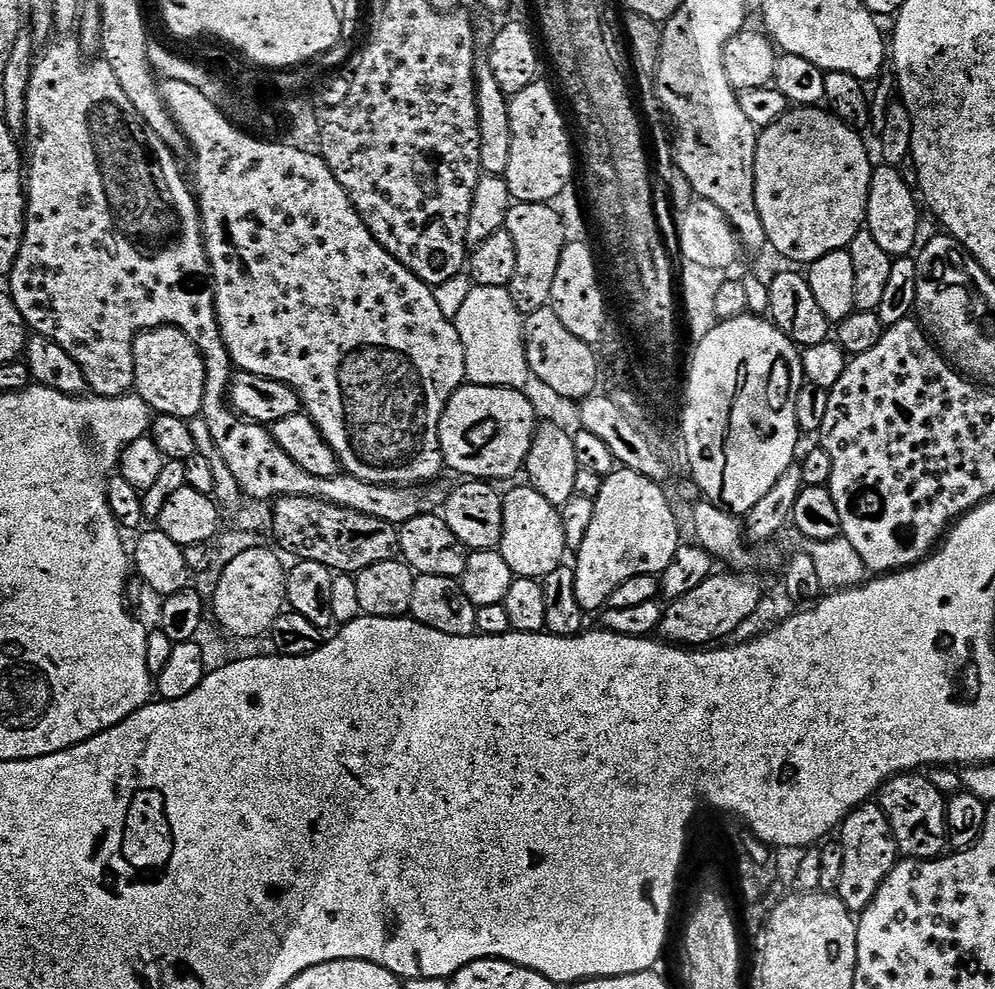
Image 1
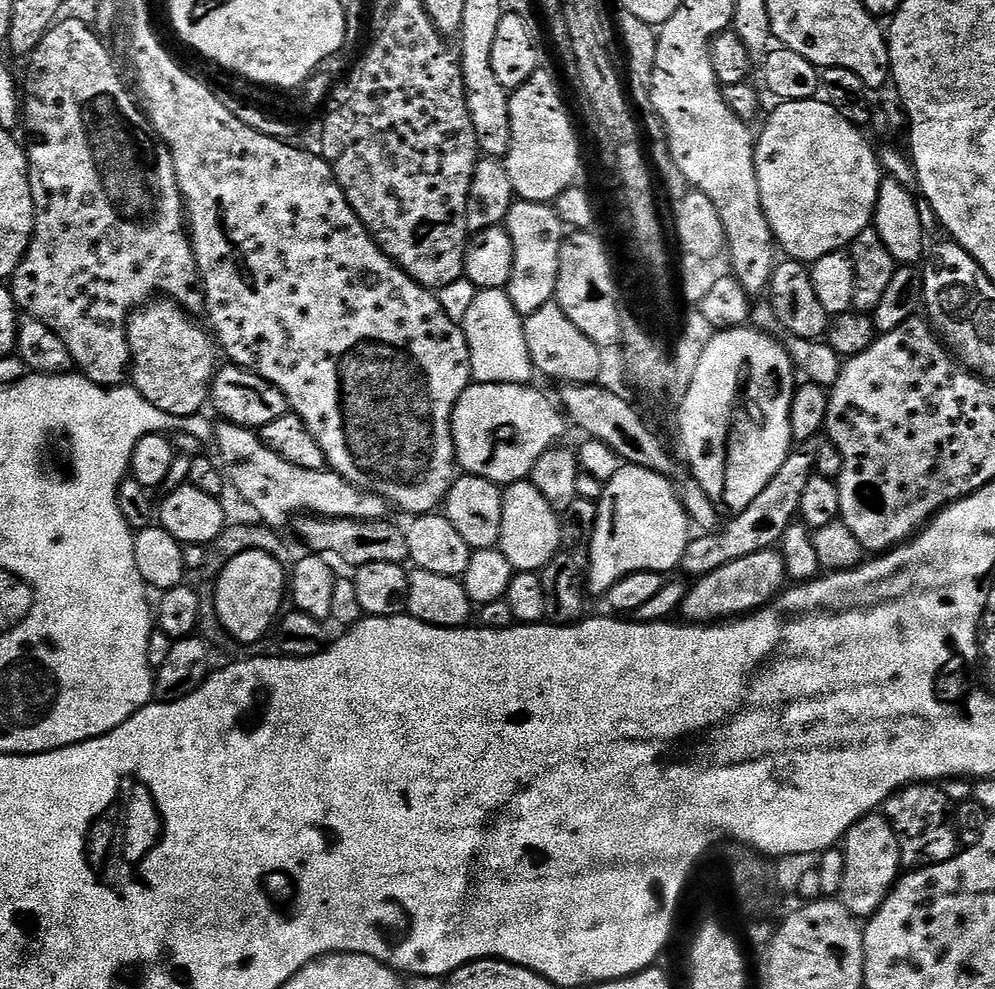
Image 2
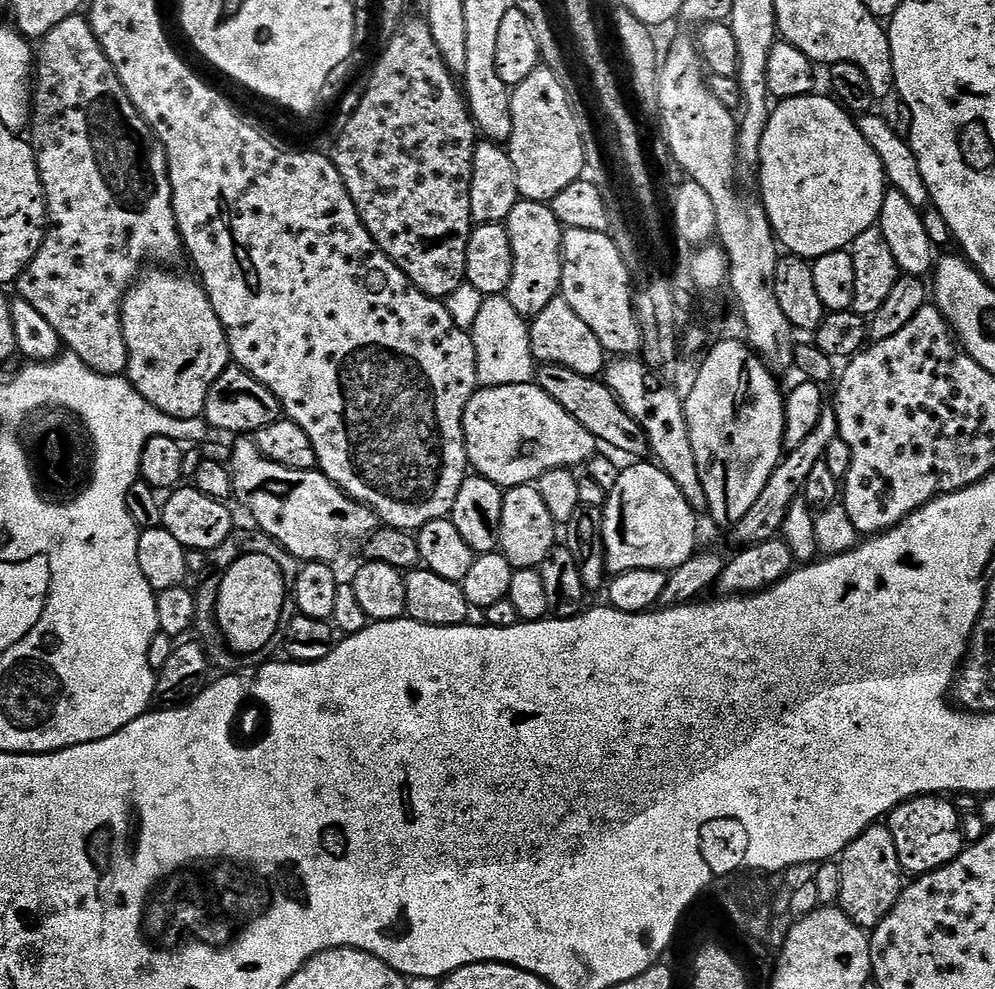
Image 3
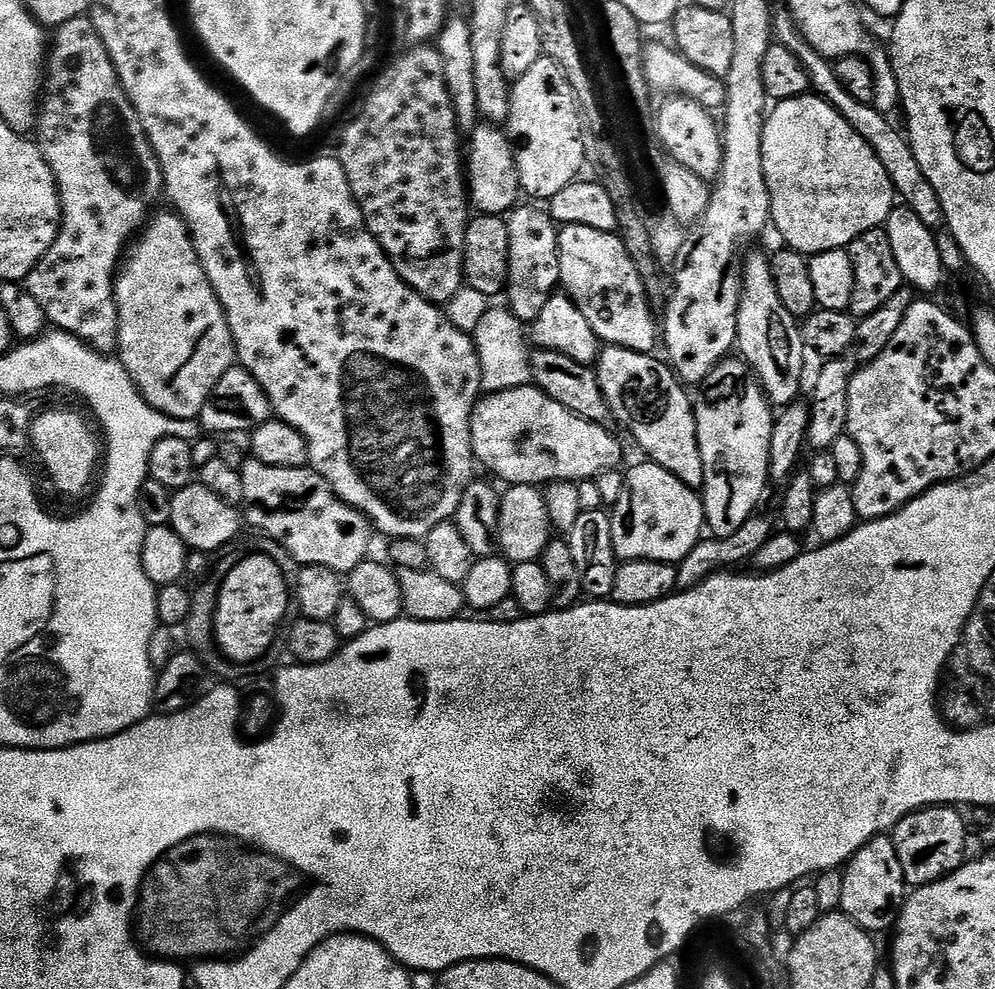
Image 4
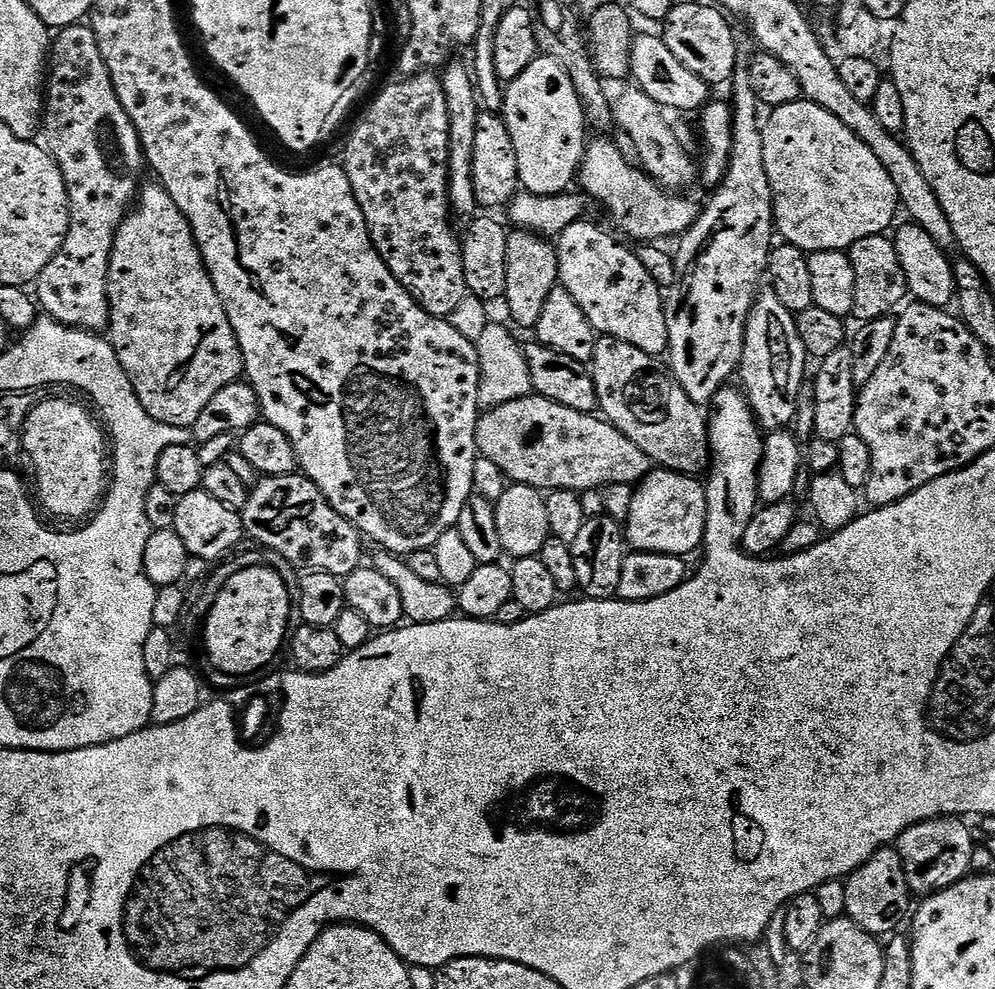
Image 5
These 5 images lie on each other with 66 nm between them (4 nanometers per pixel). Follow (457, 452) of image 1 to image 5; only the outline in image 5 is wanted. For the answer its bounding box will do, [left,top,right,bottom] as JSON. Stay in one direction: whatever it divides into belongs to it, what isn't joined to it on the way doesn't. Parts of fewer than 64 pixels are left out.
[476,394,654,494]

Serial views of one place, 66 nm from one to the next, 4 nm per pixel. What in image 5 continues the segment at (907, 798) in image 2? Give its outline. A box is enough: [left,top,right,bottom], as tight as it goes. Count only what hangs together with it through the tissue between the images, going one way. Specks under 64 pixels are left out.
[894,816,973,898]

